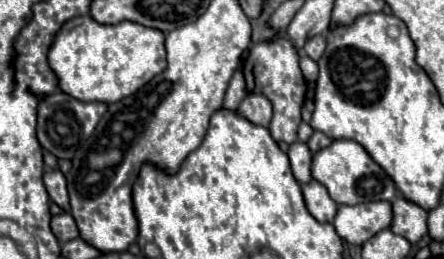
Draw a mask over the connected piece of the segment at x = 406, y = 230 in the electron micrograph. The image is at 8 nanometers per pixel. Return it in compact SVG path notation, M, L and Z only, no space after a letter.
M405 197L393 199L391 207L393 207L393 223L389 229L397 235L403 235L411 243L417 243L427 233L427 211L407 201Z

